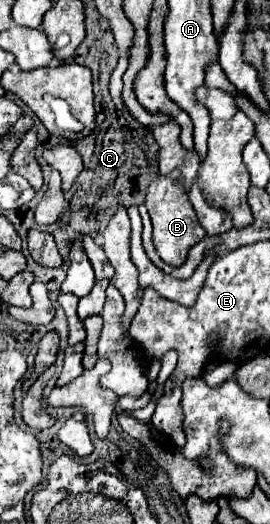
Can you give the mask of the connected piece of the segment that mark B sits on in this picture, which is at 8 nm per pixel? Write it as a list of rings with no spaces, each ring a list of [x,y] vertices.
[[[172,170],[166,176],[158,176],[150,184],[144,204],[152,218],[152,226],[154,226],[152,240],[154,240],[154,248],[158,252],[158,256],[170,266],[184,264],[188,250],[206,236],[204,228],[198,224],[198,216],[188,200],[188,192],[184,188],[184,176],[178,170]]]

